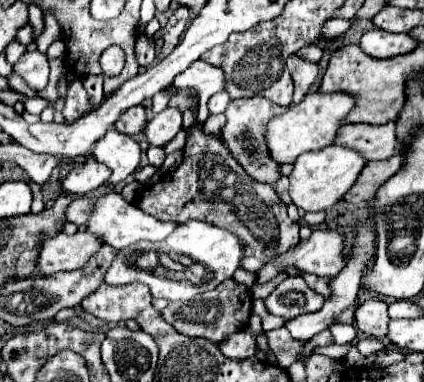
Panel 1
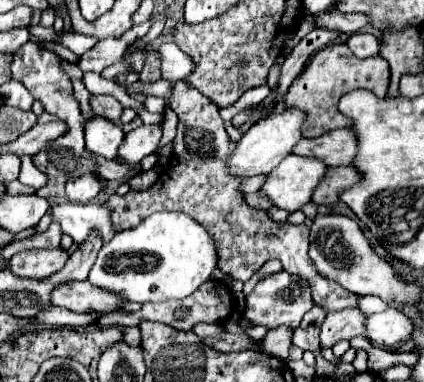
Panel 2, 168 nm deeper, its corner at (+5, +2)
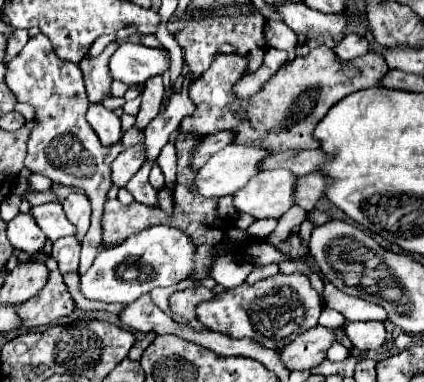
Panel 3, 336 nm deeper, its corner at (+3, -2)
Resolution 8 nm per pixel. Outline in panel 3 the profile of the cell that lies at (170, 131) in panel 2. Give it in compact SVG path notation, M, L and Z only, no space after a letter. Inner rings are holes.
M146 162L133 176L132 180L126 184L126 188L130 190L130 194L134 196L136 202L158 208L158 192L156 192L156 190L150 186L150 182L148 182L148 172L150 172L150 168L152 168L152 162Z

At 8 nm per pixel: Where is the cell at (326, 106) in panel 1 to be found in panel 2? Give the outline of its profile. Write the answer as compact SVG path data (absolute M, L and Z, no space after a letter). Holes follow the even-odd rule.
M288 108L282 112L274 112L260 122L252 124L250 130L240 138L238 148L234 150L230 158L230 174L236 176L256 176L256 174L268 174L272 168L276 168L290 152L296 142L302 140L302 126L306 122L304 110Z

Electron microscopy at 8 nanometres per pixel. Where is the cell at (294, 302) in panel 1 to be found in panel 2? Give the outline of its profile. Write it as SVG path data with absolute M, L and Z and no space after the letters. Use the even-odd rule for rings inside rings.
M278 272L262 282L256 284L252 294L246 298L246 312L244 318L248 318L252 324L264 324L268 328L276 328L280 324L286 324L290 328L298 328L302 316L314 306L312 296L310 296L310 286L302 278L296 278L294 274L288 272Z

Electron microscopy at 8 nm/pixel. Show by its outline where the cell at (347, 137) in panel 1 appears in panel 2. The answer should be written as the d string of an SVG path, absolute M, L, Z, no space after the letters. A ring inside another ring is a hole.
M344 128L344 130L332 130L328 134L322 134L320 138L304 138L294 146L292 152L300 156L320 158L328 166L352 164L358 152L356 130Z

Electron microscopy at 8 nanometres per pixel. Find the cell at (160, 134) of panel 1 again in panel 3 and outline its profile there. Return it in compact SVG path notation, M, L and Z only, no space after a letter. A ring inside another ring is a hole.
M136 144L132 148L126 148L114 162L112 162L112 184L118 188L124 188L128 180L140 170L140 166L146 160L144 144Z

